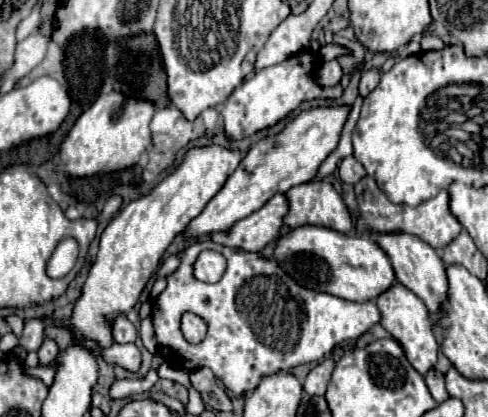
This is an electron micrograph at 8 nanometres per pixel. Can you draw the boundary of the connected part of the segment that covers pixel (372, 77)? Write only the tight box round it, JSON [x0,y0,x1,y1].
[359,70,379,98]

